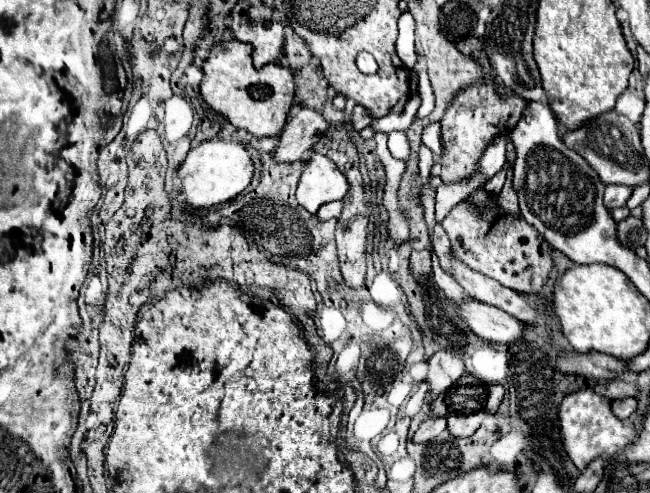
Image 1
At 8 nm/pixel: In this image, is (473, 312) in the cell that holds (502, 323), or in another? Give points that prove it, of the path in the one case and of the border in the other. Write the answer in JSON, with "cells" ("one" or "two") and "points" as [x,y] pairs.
{"cells":"one","points":[[488,312]]}

